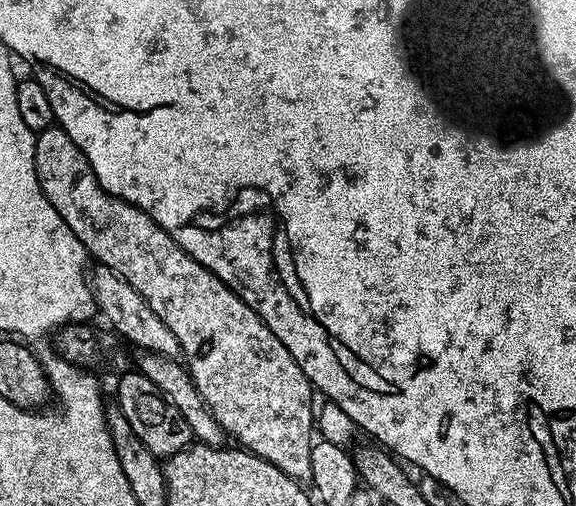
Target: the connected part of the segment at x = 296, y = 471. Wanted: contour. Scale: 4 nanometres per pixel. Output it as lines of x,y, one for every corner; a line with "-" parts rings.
50,127
36,134
35,163
37,177
45,197
59,211
73,234
85,244
86,254
94,262
111,267
124,281
131,283
143,299
149,301
151,311
167,323
181,344
181,357
191,379
203,395
215,419
233,437
238,446
257,457
275,463
287,475
302,483
312,482
311,451
315,440
315,390
307,375
295,363
291,351
279,343
276,335
265,326
265,320
237,293
231,292
211,270
203,267
188,251
177,244
172,235
154,223
142,209
134,207
122,197
113,197
102,187
93,173
89,160
65,130

